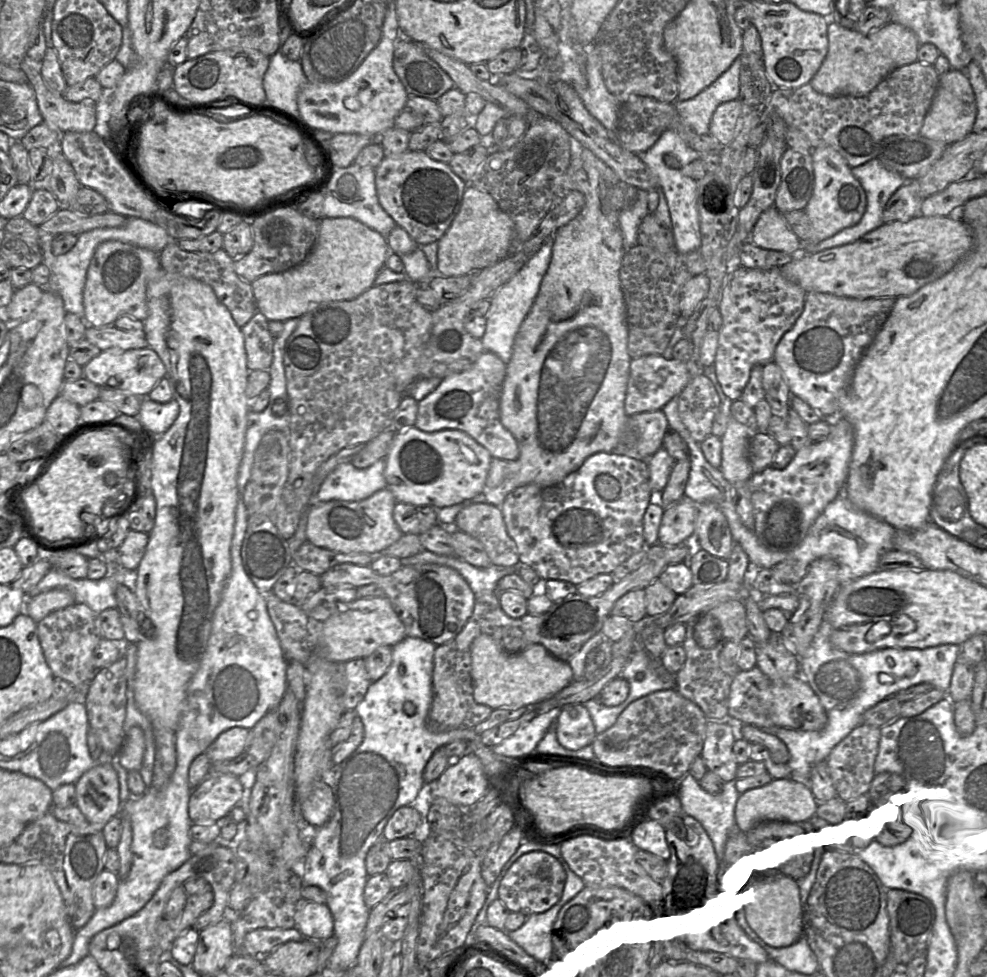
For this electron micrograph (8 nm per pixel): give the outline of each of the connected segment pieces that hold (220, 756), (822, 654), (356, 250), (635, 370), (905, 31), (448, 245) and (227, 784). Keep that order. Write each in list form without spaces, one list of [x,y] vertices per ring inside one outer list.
[[[233,727],[222,732],[207,748],[205,754],[212,764],[235,759],[246,749],[250,730]]]
[[[823,620],[810,647],[805,652],[805,656],[799,658],[800,676],[811,686],[824,707],[828,718],[826,726],[820,731],[797,731],[777,726],[762,729],[778,737],[787,746],[790,753],[790,760],[787,763],[791,768],[790,779],[803,784],[809,782],[809,785],[813,767],[819,762],[827,760],[832,750],[861,723],[867,710],[900,691],[923,683],[932,685],[933,688],[945,692],[948,696],[954,667],[958,662],[959,646],[953,644],[923,649],[885,648],[864,654],[850,654],[832,645],[830,641],[831,631],[830,623]]]
[[[321,218],[314,247],[302,263],[251,283],[256,308],[268,321],[285,322],[300,318],[320,303],[354,299],[374,285],[390,253],[386,238],[359,220]]]
[[[645,355],[630,362],[630,374],[625,398],[628,416],[662,410],[674,397],[682,392],[691,380],[687,365],[681,360],[666,360],[662,355]]]
[[[829,22],[828,52],[809,82],[821,94],[865,96],[869,94],[890,72],[917,61],[920,47],[913,31],[905,26],[890,22],[864,35],[855,29],[847,29],[835,22]]]
[[[467,185],[456,216],[444,235],[437,241],[438,274],[445,277],[476,274],[480,270],[495,264],[509,255],[513,239],[514,224],[511,218],[500,209],[496,201],[488,192]]]
[[[211,773],[192,790],[189,817],[193,824],[220,822],[244,797],[245,788],[239,777]]]

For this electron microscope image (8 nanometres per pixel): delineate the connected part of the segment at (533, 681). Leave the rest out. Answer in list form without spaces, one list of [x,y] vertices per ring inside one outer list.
[[[481,634],[471,644],[471,679],[475,701],[495,710],[534,706],[551,698],[573,681],[573,671],[567,661],[554,657],[541,644],[529,645],[518,653],[508,653],[491,636]]]

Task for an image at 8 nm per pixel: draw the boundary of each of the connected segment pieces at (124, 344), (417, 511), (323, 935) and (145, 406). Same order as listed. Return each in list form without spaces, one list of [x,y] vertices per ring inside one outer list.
[[[114,325],[105,327],[87,326],[85,339],[101,351],[105,351],[109,348],[129,350],[148,346],[144,331],[126,331]]]
[[[396,502],[393,518],[402,534],[420,535],[438,523],[437,509]]]
[[[301,897],[296,909],[295,928],[305,938],[323,941],[334,935],[334,918],[327,904],[308,902]]]
[[[141,397],[138,421],[142,431],[149,437],[160,436],[165,433],[179,415],[179,404],[173,398],[169,402],[158,403],[148,397]]]

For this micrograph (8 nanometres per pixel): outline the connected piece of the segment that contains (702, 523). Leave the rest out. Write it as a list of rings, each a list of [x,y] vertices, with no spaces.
[[[713,503],[697,505],[698,516],[694,531],[697,545],[710,554],[728,561],[734,541],[725,515]]]

